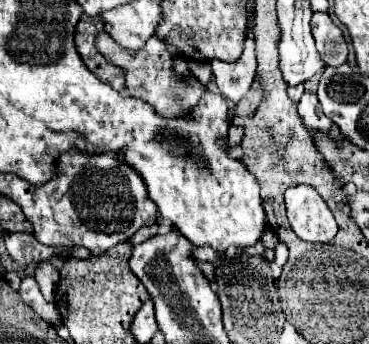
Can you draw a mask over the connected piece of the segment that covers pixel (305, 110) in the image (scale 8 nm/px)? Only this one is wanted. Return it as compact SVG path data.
M303 92L301 100L299 100L299 114L305 120L307 128L311 128L311 130L329 132L333 126L333 122L323 114L315 92Z

